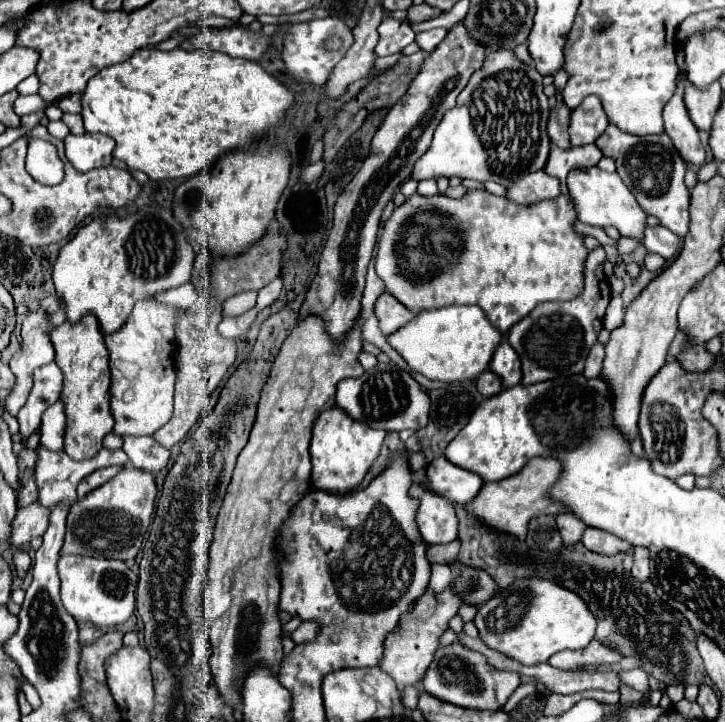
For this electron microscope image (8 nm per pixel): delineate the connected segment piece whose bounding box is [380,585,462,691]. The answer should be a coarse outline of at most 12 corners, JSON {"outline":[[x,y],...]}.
{"outline":[[426,591],[386,635],[380,669],[402,691],[424,677],[462,599]]}

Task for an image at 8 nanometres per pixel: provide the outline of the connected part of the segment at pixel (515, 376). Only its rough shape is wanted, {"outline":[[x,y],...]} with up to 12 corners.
{"outline":[[506,343],[496,349],[490,369],[504,387],[514,387],[522,377],[520,359]]}

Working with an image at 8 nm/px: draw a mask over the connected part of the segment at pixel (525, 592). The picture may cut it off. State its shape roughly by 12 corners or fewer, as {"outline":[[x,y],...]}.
{"outline":[[516,579],[478,609],[488,647],[524,665],[582,649],[596,617],[580,595]]}

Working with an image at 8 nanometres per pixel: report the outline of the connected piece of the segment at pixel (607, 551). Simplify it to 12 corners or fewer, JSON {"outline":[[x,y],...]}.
{"outline":[[590,529],[582,543],[600,555],[628,553],[632,545],[612,533]]}

